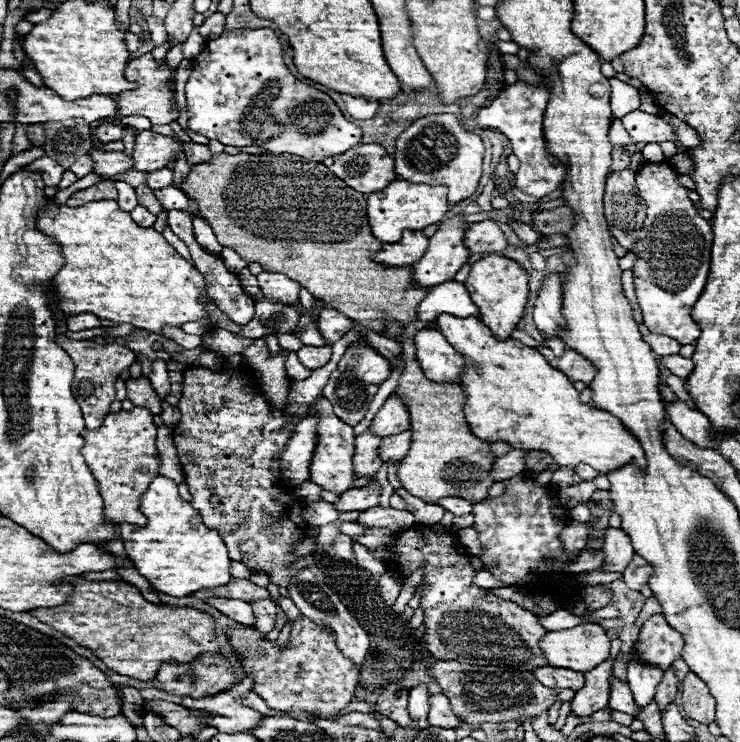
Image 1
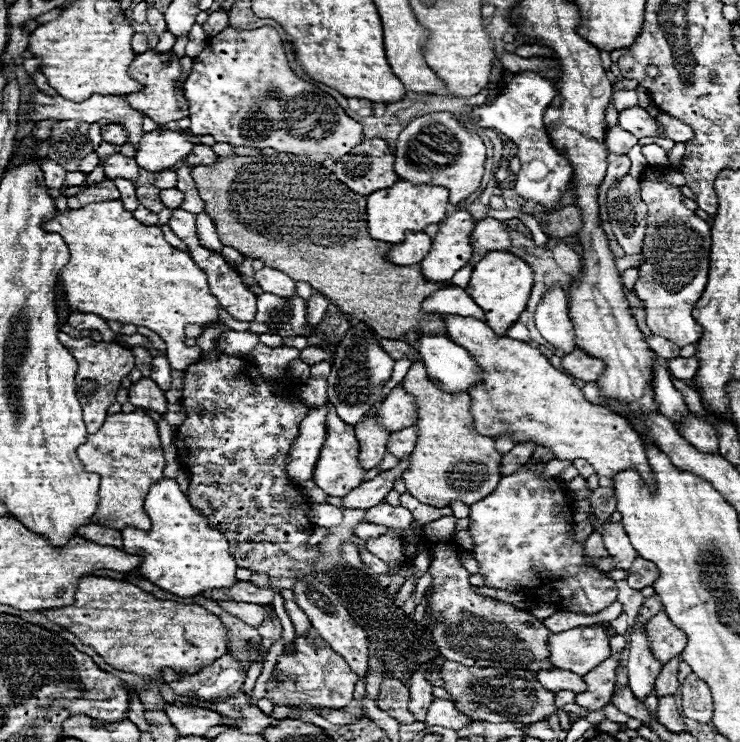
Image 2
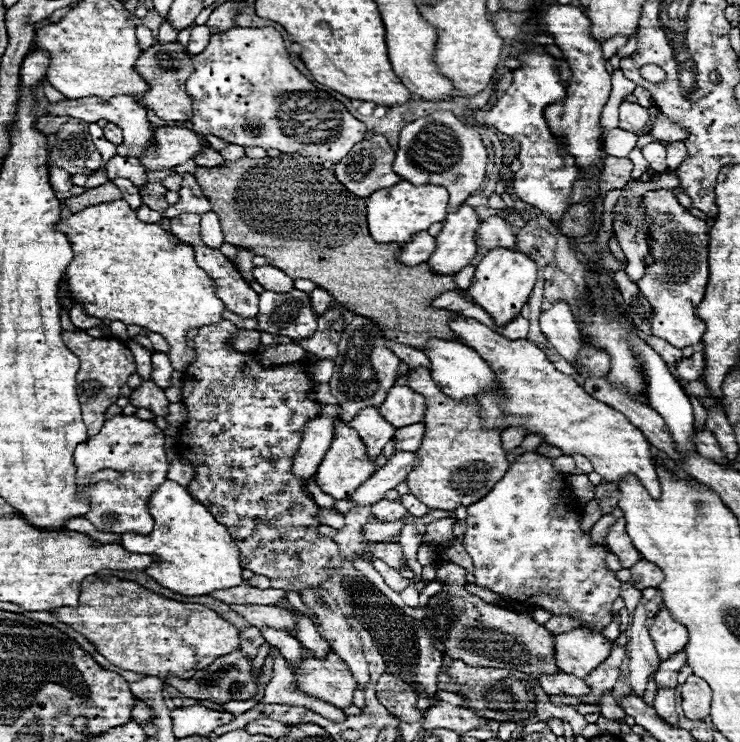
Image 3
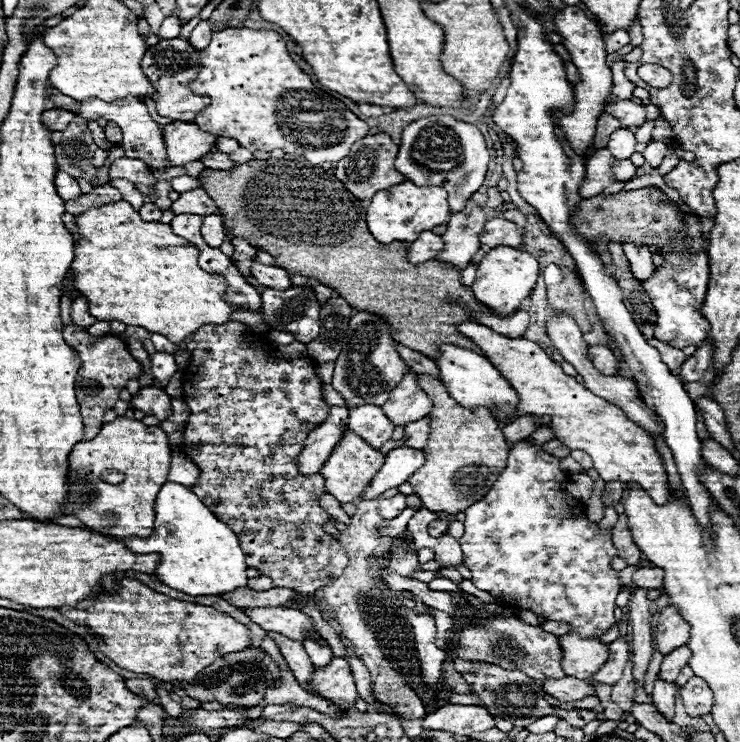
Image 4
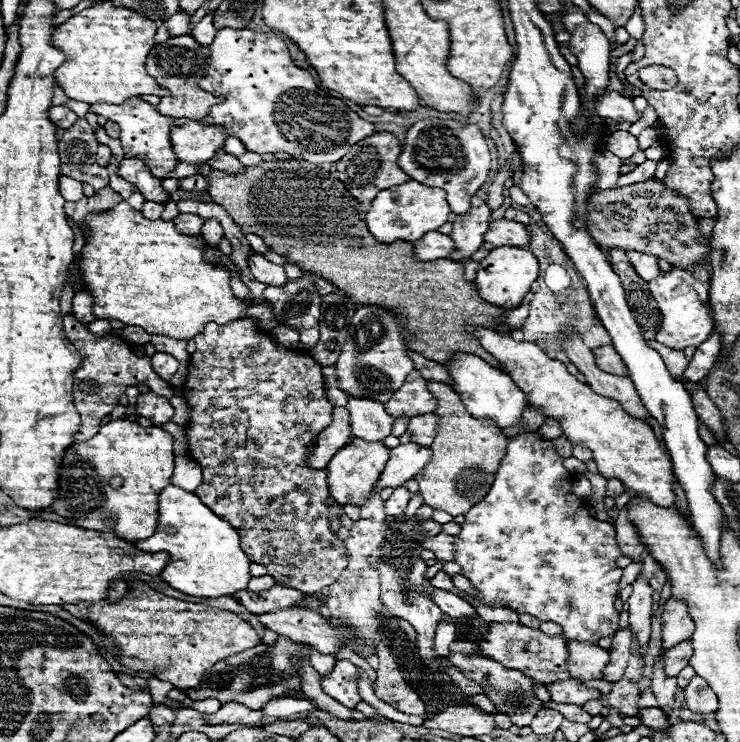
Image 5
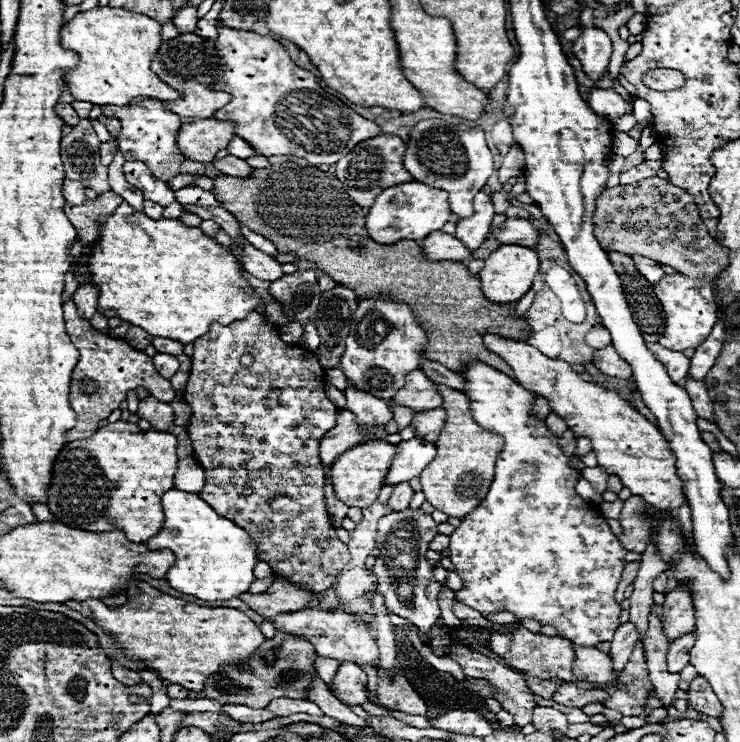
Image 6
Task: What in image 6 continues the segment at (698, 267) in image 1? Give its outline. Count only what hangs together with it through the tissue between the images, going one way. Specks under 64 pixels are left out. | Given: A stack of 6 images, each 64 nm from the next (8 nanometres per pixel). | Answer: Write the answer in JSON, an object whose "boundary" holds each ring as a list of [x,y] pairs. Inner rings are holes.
{"boundary":[[[672,274],[664,276],[658,284],[654,284],[654,292],[666,314],[666,330],[660,336],[658,344],[676,352],[684,352],[686,348],[698,348],[708,338],[712,326],[720,318],[714,288],[710,286],[710,282],[692,280],[682,274]]]}

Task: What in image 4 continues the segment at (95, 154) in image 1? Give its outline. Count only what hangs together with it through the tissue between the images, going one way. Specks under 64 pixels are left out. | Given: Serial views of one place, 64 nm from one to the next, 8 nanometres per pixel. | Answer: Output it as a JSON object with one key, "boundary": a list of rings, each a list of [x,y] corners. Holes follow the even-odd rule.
{"boundary":[[[136,158],[114,160],[114,164],[110,166],[110,178],[126,178],[146,196],[154,192],[154,184],[156,184],[156,178],[152,176],[150,168]]]}

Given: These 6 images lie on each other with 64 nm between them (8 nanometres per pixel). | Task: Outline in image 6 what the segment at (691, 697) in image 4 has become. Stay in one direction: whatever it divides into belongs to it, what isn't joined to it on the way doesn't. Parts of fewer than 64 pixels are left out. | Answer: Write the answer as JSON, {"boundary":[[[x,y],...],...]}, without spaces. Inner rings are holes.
{"boundary":[[[702,676],[692,680],[692,684],[688,688],[688,704],[694,710],[698,710],[698,712],[702,712],[706,716],[714,716],[714,718],[720,718],[722,710],[724,710],[724,706],[720,704],[716,694],[712,692],[708,680],[704,680]]]}

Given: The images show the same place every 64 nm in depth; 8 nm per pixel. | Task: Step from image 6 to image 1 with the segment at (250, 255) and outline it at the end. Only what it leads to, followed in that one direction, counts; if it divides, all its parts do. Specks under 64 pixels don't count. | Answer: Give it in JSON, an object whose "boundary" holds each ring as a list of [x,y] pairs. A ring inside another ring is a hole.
{"boundary":[[[260,272],[256,278],[260,282],[260,288],[262,288],[264,296],[268,296],[272,300],[280,300],[284,304],[298,302],[300,284],[290,280],[288,276],[278,274],[278,272]]]}

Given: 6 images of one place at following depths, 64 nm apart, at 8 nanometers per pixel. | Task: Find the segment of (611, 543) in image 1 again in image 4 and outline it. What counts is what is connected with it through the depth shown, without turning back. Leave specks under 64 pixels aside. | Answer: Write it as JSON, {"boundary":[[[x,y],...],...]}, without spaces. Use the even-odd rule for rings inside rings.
{"boundary":[[[620,514],[616,526],[612,528],[612,540],[614,540],[616,548],[618,548],[618,556],[624,558],[630,566],[634,566],[634,564],[640,562],[642,552],[640,552],[640,548],[636,546],[634,538],[632,538],[628,526],[626,526],[626,514]]]}

